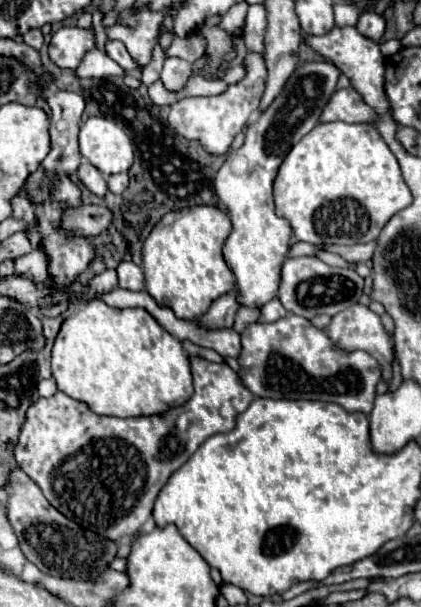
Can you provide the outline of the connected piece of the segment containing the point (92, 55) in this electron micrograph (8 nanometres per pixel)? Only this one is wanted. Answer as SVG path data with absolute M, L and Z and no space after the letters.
M91 49L85 53L85 57L81 59L79 67L75 69L75 75L81 79L87 77L107 77L107 75L123 75L125 71L113 61L109 59L105 53L101 53L99 49Z

